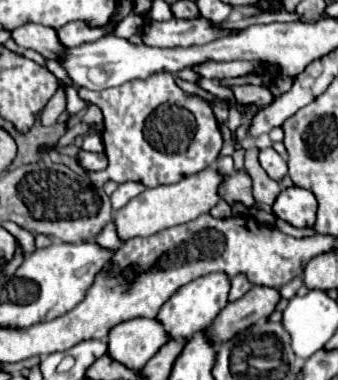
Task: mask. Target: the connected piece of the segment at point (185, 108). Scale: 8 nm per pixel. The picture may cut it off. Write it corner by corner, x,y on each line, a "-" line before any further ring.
156,72
156,76
150,76
148,80
130,80
128,84
106,88
100,92
80,88
78,94
82,100
96,104
104,114
102,142
108,156
108,168
102,172
90,174
90,178
98,186
102,186
106,180
114,180
116,184
124,184
124,180
136,180
138,184
144,184
146,188
176,184
184,176
196,174
212,166
218,158
218,152
222,148
222,134
220,134
220,128
212,114
210,104
206,100
200,100
198,96
186,94
174,82
174,76
168,76
168,72

